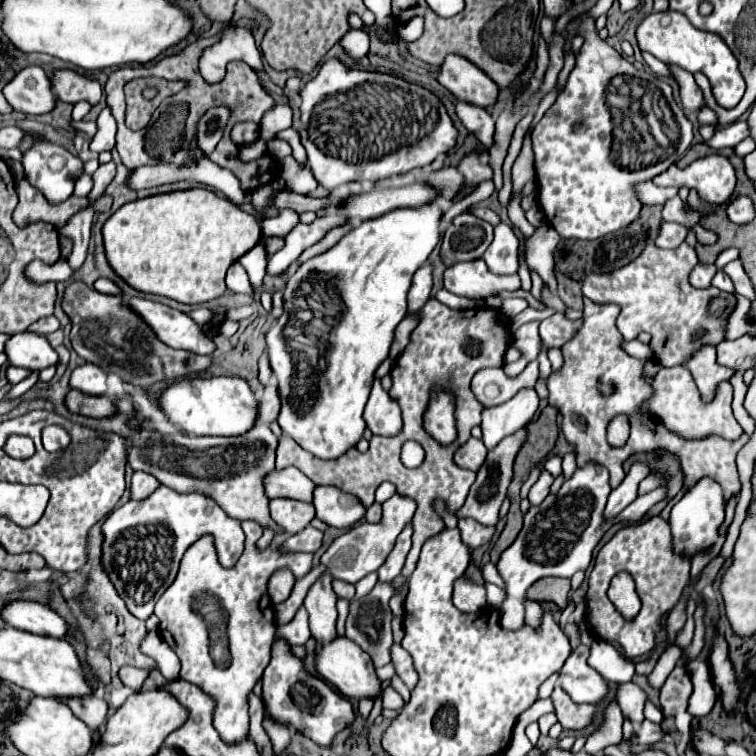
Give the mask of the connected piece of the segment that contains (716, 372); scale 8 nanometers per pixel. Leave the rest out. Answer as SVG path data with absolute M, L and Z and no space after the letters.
M702 346L684 366L692 372L692 378L704 402L712 402L716 396L718 384L724 380L730 380L736 374L732 372L732 368L724 368L716 362L714 346Z

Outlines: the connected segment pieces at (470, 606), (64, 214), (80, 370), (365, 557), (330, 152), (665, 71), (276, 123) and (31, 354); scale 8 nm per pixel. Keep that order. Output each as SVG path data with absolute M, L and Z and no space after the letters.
M456 580L454 584L454 606L460 612L478 612L486 606L486 588L472 584L470 580Z
M20 180L16 186L18 192L18 206L14 212L14 220L18 226L26 226L28 222L36 222L36 220L44 220L54 224L56 228L62 228L62 224L66 224L64 220L68 220L72 214L76 214L76 210L82 210L88 206L87 197L78 197L74 194L60 202L58 206L52 206L46 202L46 198L34 188L30 186L26 180Z
M82 364L72 372L70 386L86 394L102 396L106 392L106 374L94 364Z
M394 494L390 500L386 500L382 504L382 508L382 520L376 526L368 524L368 522L356 524L352 530L348 530L340 538L336 538L332 542L332 546L324 552L324 564L328 566L332 578L356 584L364 576L376 572L376 568L380 568L384 564L384 560L388 558L388 554L392 552L392 544L396 544L400 530L403 530L404 526L411 521L416 512L416 502L412 502L410 498L404 498L400 494Z
M328 58L318 74L300 88L300 122L300 138L308 152L310 168L316 180L330 192L354 180L376 182L414 168L424 168L432 164L438 154L446 154L454 148L458 140L458 130L434 92L410 84L394 74L354 70L338 58Z
M642 52L642 56L652 72L657 75L662 75L670 79L674 79L670 70L668 69L668 66L664 62L658 60L655 56L652 56L648 52Z
M276 104L264 114L260 122L260 136L264 136L264 140L268 142L276 136L276 132L286 130L288 126L292 126L292 108L288 104Z
M20 332L10 336L4 352L12 366L22 366L30 370L44 370L58 364L58 354L52 350L48 340L34 332Z

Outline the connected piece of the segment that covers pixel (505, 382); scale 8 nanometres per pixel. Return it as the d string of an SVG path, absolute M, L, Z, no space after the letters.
M532 360L524 372L510 378L502 368L486 368L472 378L472 392L484 406L496 406L510 400L518 390L532 388L532 378L538 376L538 362Z

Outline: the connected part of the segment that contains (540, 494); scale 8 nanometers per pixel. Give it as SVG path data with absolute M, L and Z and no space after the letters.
M542 470L542 474L540 474L540 478L536 480L536 484L530 488L530 492L528 492L528 500L530 500L530 506L536 506L536 504L542 504L542 500L548 496L548 488L550 488L550 484L554 482L554 478L546 472L546 470Z

